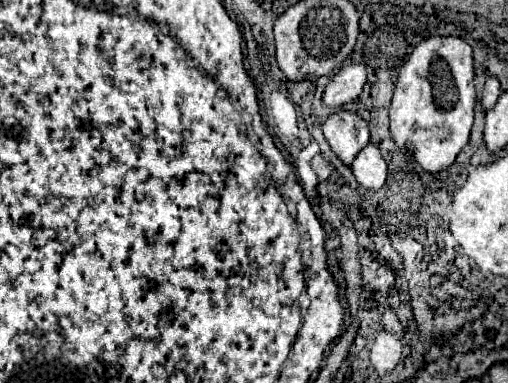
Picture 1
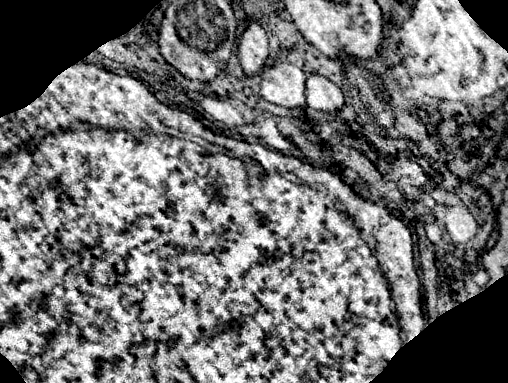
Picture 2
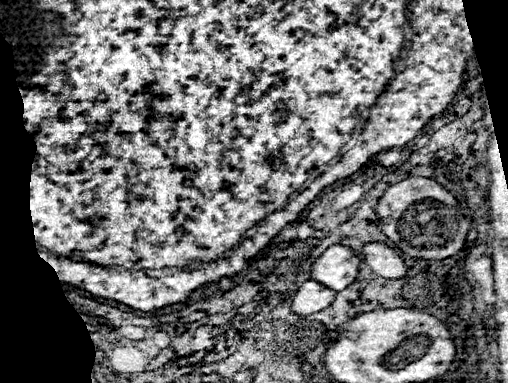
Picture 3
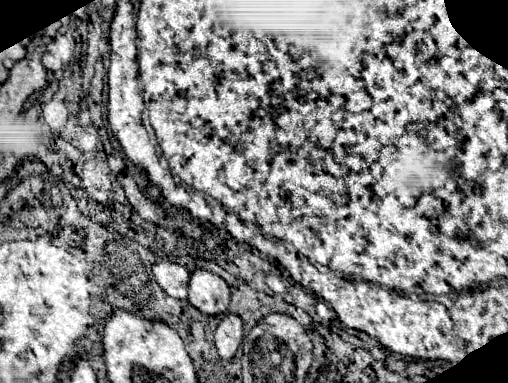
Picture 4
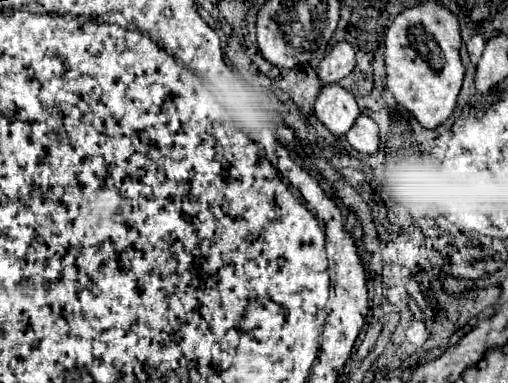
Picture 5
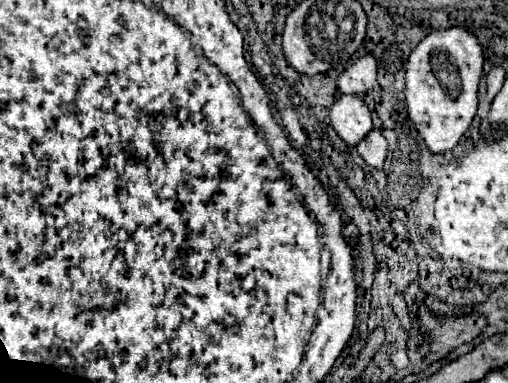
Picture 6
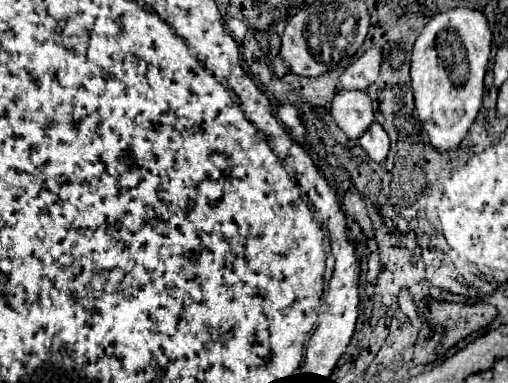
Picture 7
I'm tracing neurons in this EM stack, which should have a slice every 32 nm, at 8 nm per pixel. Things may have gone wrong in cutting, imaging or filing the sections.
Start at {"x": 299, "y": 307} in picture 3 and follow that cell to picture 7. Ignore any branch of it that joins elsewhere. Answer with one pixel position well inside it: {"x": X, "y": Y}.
{"x": 376, "y": 143}

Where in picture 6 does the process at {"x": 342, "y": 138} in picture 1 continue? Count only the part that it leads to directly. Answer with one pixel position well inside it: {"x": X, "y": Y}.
{"x": 351, "y": 119}

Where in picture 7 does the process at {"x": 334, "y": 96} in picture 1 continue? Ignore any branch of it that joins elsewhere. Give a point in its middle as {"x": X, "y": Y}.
{"x": 363, "y": 73}

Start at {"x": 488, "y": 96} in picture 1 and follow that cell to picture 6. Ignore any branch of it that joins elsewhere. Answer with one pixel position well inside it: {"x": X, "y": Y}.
{"x": 496, "y": 78}

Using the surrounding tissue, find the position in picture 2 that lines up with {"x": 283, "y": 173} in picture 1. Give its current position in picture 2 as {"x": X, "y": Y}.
{"x": 264, "y": 159}

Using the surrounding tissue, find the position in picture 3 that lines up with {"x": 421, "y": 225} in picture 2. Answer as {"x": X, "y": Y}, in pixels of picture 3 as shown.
{"x": 145, "y": 323}

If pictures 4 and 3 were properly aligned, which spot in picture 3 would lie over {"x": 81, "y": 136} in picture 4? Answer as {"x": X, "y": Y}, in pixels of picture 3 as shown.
{"x": 155, "y": 343}

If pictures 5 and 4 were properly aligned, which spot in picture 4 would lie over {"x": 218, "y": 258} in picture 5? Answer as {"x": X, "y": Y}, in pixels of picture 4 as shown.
{"x": 263, "y": 117}

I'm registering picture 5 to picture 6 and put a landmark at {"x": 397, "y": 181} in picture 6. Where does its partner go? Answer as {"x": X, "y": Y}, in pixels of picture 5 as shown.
{"x": 394, "y": 160}

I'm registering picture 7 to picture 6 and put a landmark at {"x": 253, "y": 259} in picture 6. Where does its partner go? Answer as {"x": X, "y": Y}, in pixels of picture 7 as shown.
{"x": 257, "y": 262}

